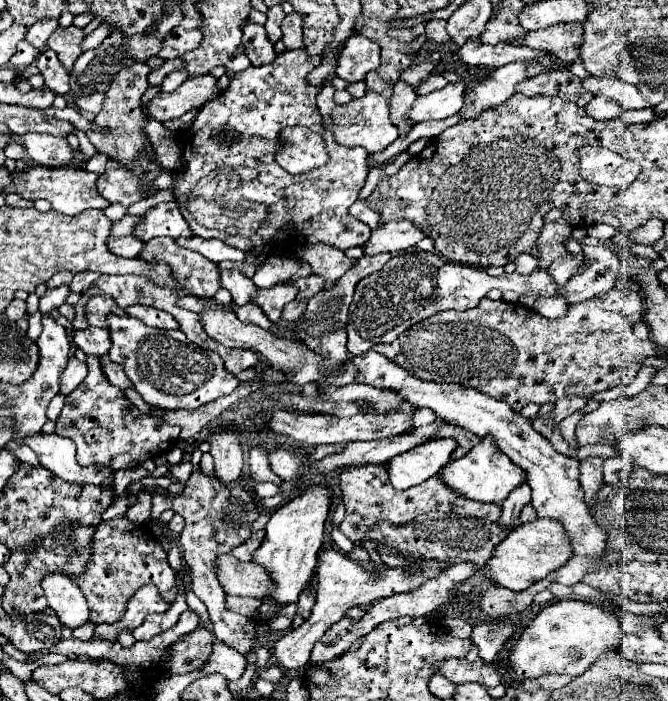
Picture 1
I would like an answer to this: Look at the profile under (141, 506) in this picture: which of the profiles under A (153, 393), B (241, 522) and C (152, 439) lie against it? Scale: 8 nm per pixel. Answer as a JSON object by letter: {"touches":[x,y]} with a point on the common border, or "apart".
{"A":"apart","B":{"touches":[152,504]},"C":"apart"}

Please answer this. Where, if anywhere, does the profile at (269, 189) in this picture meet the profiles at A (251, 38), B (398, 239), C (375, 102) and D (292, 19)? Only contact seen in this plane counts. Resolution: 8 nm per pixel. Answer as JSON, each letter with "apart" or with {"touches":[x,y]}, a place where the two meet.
{"A":{"touches":[264,64]},"B":{"touches":[368,238]},"C":{"touches":[349,146]},"D":{"touches":[294,49]}}

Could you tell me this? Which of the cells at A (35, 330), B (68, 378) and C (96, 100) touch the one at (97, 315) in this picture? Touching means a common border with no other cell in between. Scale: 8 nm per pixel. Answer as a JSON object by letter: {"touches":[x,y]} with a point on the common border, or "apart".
{"A":"apart","B":"apart","C":"apart"}

